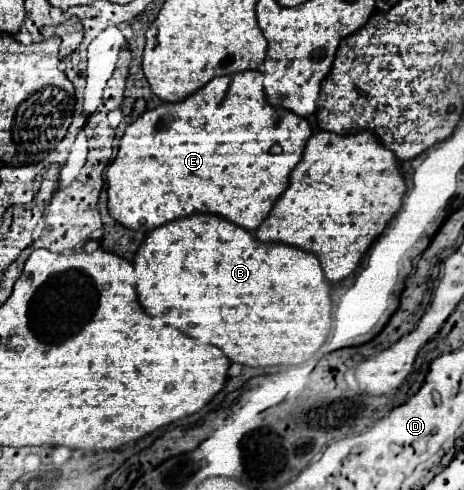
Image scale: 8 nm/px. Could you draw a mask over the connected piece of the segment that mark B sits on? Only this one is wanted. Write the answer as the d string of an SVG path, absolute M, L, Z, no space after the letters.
M194 214L194 216L188 216L188 218L176 220L176 222L168 222L160 228L156 228L156 230L148 232L146 240L142 242L140 250L136 252L134 268L138 270L138 276L134 269L134 276L130 276L130 278L136 278L138 302L144 308L146 314L150 314L154 318L162 318L164 326L172 326L172 328L184 332L186 336L190 336L194 340L200 340L202 344L212 344L212 346L220 348L230 362L238 362L238 364L244 364L244 366L254 366L254 368L256 366L278 366L278 364L298 366L298 364L310 360L320 350L320 346L324 344L324 340L328 336L330 324L332 324L332 318L330 318L330 314L332 314L330 286L328 286L328 280L324 278L320 262L316 260L314 254L310 256L308 252L302 252L298 248L292 250L288 244L258 242L252 232L242 230L240 226L228 222L226 218L214 216L214 214Z

